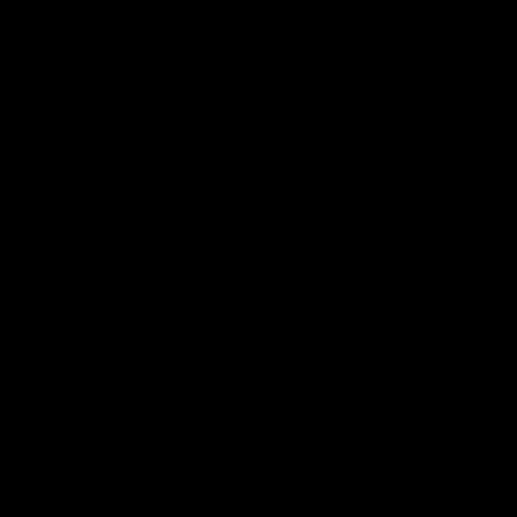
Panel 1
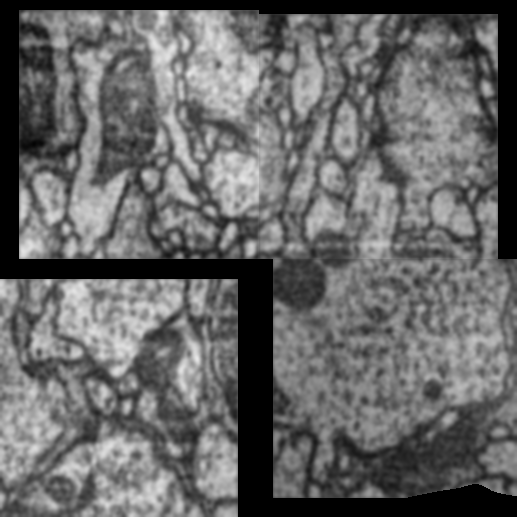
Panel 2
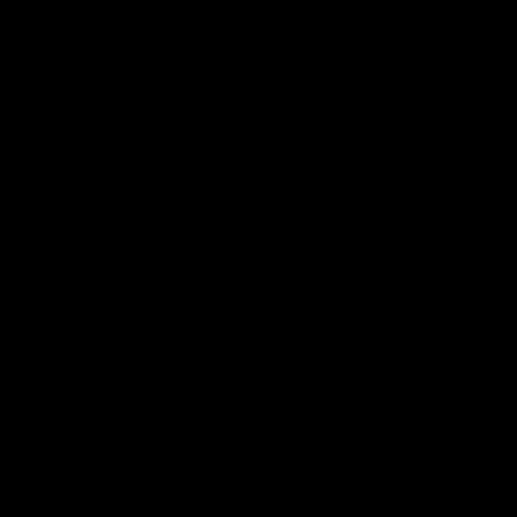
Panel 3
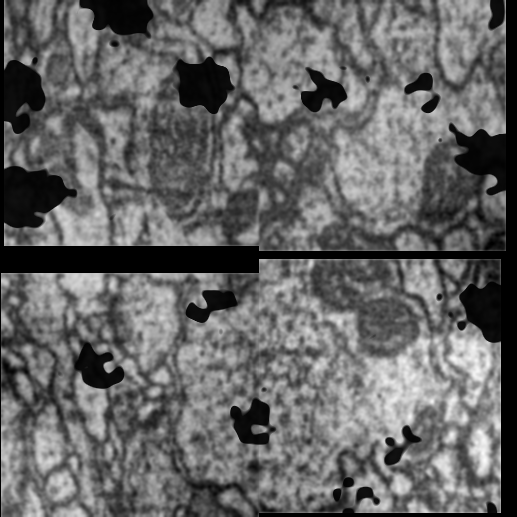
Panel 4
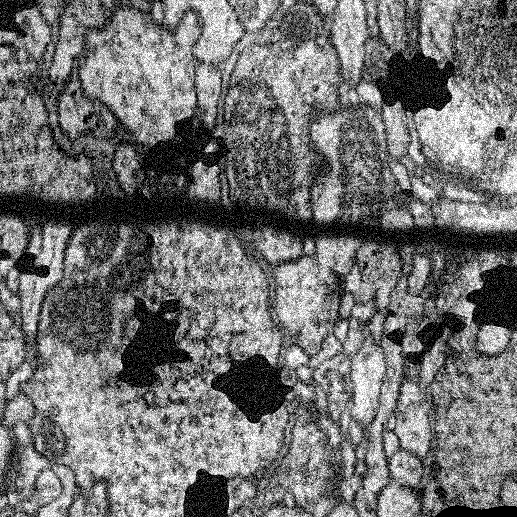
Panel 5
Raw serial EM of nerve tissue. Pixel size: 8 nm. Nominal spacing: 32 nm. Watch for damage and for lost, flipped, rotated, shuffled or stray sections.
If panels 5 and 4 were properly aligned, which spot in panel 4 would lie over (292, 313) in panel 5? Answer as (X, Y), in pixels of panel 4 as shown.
(162, 335)

